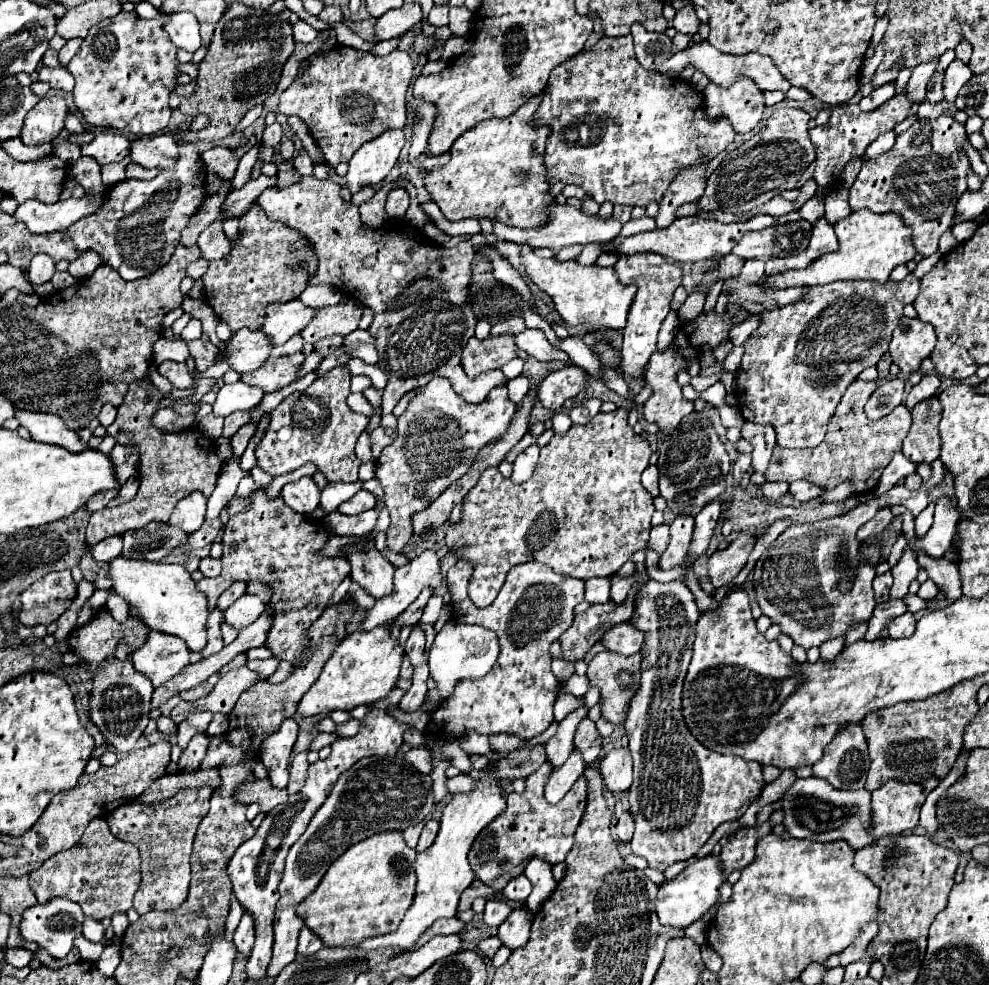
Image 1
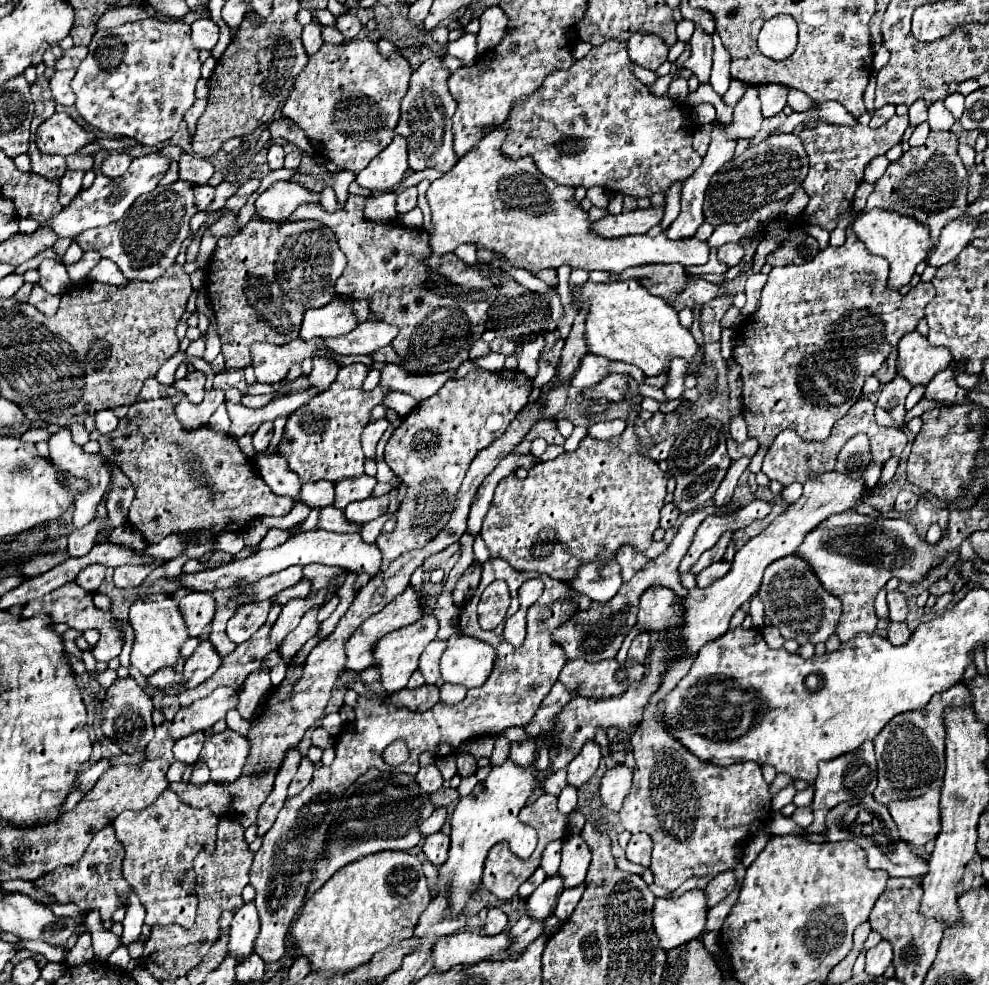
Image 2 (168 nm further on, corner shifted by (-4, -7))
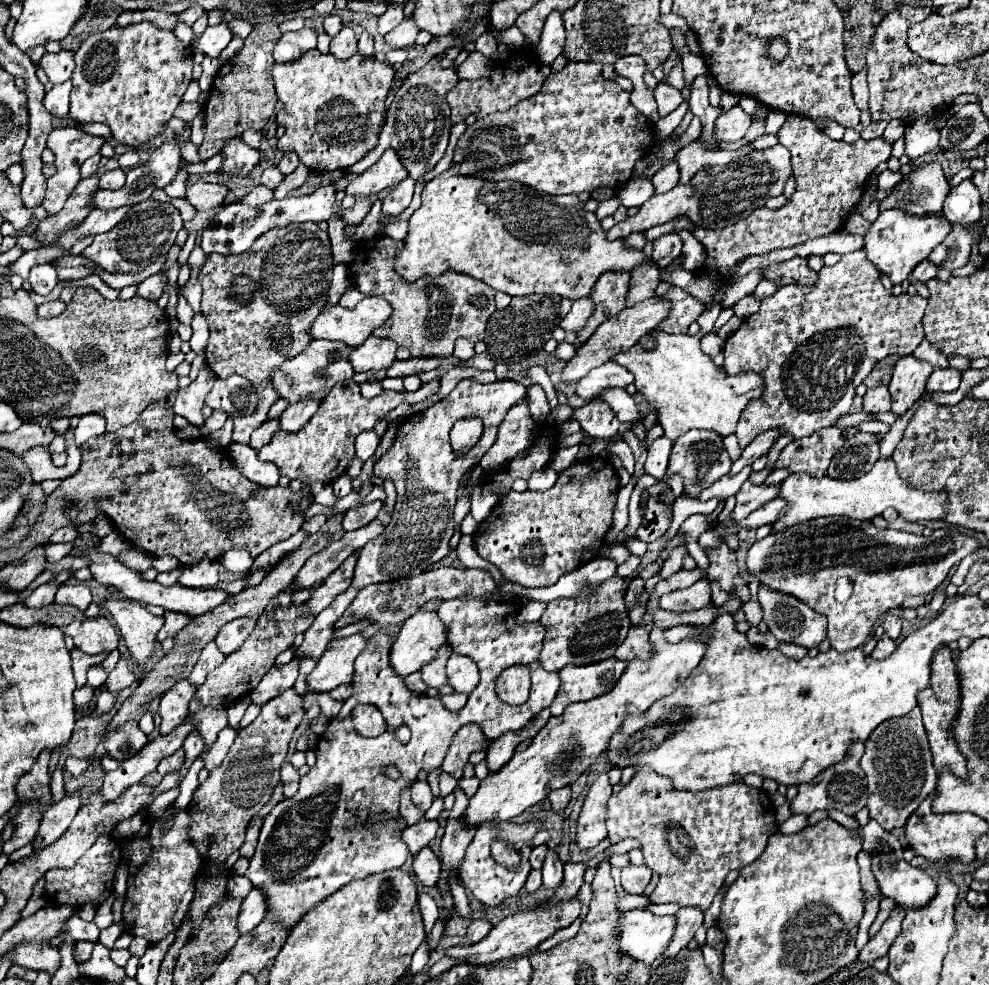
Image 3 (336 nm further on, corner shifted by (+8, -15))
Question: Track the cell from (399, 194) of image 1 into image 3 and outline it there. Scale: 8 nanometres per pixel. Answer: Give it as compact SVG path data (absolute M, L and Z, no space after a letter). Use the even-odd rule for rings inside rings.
M405 178L397 188L393 188L383 198L383 214L387 214L387 216L399 216L411 204L413 186L415 186L415 182L411 178Z

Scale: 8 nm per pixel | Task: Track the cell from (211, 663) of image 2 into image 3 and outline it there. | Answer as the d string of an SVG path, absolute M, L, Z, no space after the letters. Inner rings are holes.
M179 680L171 690L167 690L161 696L159 702L159 716L161 716L161 728L159 732L171 732L175 724L181 724L187 718L187 704L195 694L195 686L189 680Z

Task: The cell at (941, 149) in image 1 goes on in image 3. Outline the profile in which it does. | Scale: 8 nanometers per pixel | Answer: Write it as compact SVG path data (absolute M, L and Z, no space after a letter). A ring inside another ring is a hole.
M925 162L911 166L911 172L879 202L879 212L895 208L913 216L935 216L943 220L943 202L947 194L949 180L941 164Z

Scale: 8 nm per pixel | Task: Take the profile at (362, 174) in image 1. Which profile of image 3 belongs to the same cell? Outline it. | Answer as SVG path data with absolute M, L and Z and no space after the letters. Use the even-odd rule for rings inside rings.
M387 148L371 168L367 168L361 176L357 176L347 186L345 192L359 198L373 198L385 188L395 188L405 178L407 178L407 170L399 162L395 150Z

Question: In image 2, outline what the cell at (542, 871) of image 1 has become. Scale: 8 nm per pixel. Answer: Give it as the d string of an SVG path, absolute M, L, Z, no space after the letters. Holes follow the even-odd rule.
M555 840L545 848L543 860L541 860L541 868L545 870L547 876L553 876L559 870L559 862L561 862L561 842Z

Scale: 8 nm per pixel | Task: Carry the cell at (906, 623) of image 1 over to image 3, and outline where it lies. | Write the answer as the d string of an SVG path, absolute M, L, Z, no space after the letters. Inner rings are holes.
M883 634L871 652L871 656L875 656L875 658L885 658L885 656L889 656L895 648L897 648L895 640L891 640L887 634Z

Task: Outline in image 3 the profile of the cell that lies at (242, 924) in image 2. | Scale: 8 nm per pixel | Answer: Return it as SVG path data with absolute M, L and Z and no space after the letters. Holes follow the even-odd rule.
M249 892L249 896L243 900L239 916L237 916L237 930L239 934L247 934L255 930L263 920L263 892Z

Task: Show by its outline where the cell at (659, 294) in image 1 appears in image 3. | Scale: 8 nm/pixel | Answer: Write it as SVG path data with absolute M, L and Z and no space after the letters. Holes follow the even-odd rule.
M593 456L589 460L579 460L579 462L571 464L569 468L561 470L557 482L545 492L509 490L503 498L499 498L499 502L495 504L495 508L491 510L487 520L483 520L477 528L477 532L473 534L475 548L477 548L479 556L485 558L487 562L495 564L507 580L519 582L519 584L531 586L531 588L551 586L551 584L555 584L555 580L559 576L563 576L563 574L579 568L579 564L585 564L599 556L599 550L605 544L605 534L613 524L617 492L619 492L619 476L607 458Z

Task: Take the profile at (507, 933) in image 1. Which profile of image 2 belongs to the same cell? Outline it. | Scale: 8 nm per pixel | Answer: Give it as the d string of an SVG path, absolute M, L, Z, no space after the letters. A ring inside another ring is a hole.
M559 874L547 878L529 898L527 898L527 910L535 920L545 920L549 914L553 914L557 900L561 892L565 890L563 878Z

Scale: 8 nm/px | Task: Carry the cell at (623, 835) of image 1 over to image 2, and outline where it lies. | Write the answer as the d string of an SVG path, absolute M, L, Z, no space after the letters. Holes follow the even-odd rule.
M633 834L631 842L627 846L627 858L635 864L641 864L643 868L649 868L651 864L651 848L653 848L653 840L647 834Z

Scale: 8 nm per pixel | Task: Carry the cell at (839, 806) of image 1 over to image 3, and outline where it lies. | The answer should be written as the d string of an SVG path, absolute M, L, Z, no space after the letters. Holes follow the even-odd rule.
M869 820L865 826L857 826L853 832L859 832L863 836L863 852L871 856L871 870L873 878L881 890L883 896L893 898L903 908L923 908L929 904L929 900L935 896L935 880L921 868L911 866L903 858L903 846L889 830L881 828L875 820Z

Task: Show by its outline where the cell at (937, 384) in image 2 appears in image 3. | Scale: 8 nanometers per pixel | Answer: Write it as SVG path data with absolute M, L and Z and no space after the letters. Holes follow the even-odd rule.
M935 368L927 380L927 392L955 392L961 382L961 372L953 368Z

